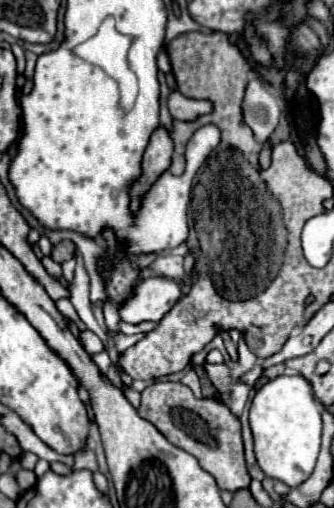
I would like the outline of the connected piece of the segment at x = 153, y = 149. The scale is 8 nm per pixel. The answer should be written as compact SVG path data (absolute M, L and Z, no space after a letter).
M158 126L152 136L150 136L150 144L144 152L144 160L142 160L142 176L140 180L132 186L132 210L136 210L140 206L140 198L144 196L144 192L150 188L150 184L164 172L168 170L172 162L172 138L168 136L168 130Z

